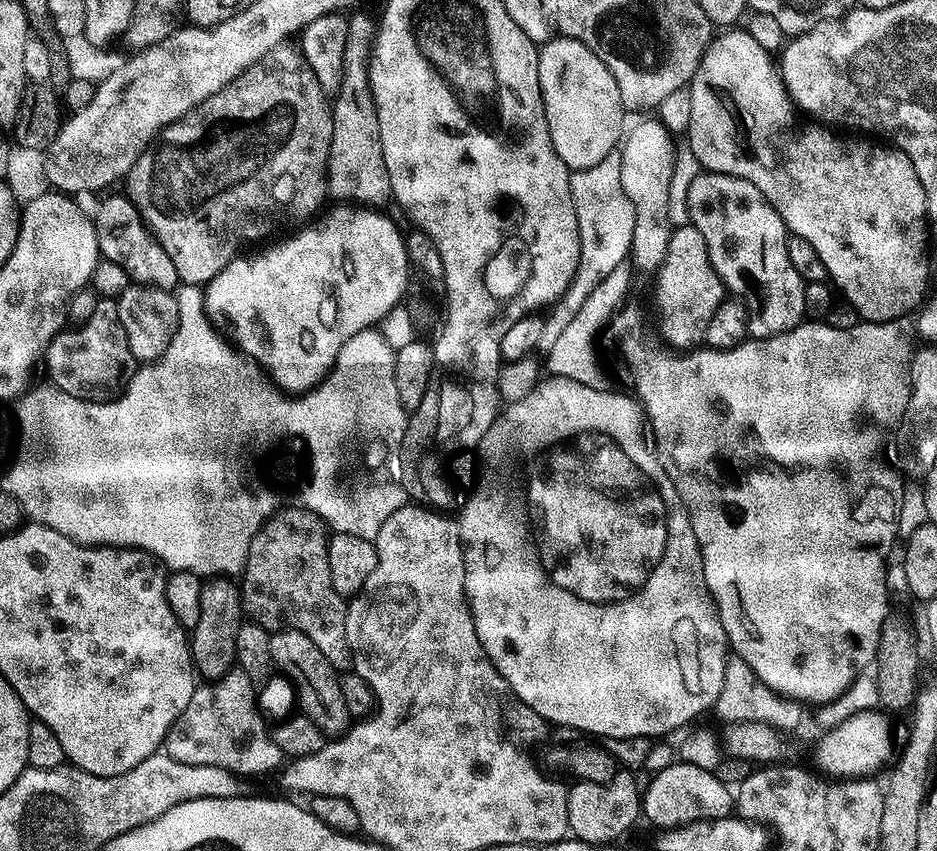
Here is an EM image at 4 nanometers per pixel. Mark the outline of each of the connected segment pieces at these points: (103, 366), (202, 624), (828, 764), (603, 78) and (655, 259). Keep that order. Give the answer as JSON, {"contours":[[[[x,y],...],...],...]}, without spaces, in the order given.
{"contours":[[[[101,298],[98,306],[94,306],[94,314],[90,314],[90,318],[86,318],[79,326],[59,332],[44,353],[43,363],[48,364],[47,379],[56,387],[66,390],[66,394],[74,394],[74,398],[103,402],[121,396],[136,373],[138,361],[130,350],[130,342],[126,342],[126,330],[122,330],[122,318],[118,318],[115,299]]],[[[228,578],[209,579],[202,590],[202,611],[198,613],[198,626],[190,629],[192,666],[205,681],[217,680],[219,676],[233,671],[241,623],[242,597],[239,587]]],[[[868,709],[827,729],[814,750],[813,767],[821,775],[835,780],[868,778],[882,766],[887,767],[896,745],[892,742],[892,726],[886,717],[883,711]]],[[[560,36],[539,45],[538,82],[550,142],[572,172],[598,166],[617,151],[626,132],[626,111],[614,75],[581,40]]],[[[640,118],[636,125],[627,129],[622,140],[622,147],[618,152],[620,162],[620,191],[630,198],[630,202],[636,205],[634,214],[634,238],[630,241],[630,260],[633,265],[652,264],[659,265],[666,256],[668,249],[668,238],[670,235],[670,215],[667,207],[670,199],[670,182],[675,174],[675,158],[677,145],[672,144],[673,133],[668,131],[668,127],[659,119],[646,120],[650,118]]]]}

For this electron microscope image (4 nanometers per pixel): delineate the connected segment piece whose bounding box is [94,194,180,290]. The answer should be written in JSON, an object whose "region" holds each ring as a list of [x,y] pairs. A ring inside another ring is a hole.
{"region":[[[127,195],[108,196],[94,211],[96,237],[103,259],[118,263],[124,268],[129,281],[146,284],[149,288],[175,289],[180,284],[178,270],[174,270],[174,262],[170,262],[170,254],[162,250],[162,246],[149,232],[144,219],[132,205]]]}

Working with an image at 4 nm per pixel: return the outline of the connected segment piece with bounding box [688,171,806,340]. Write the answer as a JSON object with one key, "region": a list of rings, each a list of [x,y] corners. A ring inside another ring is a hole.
{"region":[[[701,171],[690,183],[688,204],[690,223],[696,227],[698,234],[702,234],[702,238],[706,238],[706,250],[718,278],[725,289],[744,304],[748,312],[748,336],[765,340],[767,336],[791,332],[798,327],[805,319],[806,281],[800,277],[798,270],[794,270],[790,254],[786,251],[786,242],[790,235],[788,228],[782,222],[778,210],[770,206],[762,190],[758,190],[754,182],[746,182],[746,178]]]}

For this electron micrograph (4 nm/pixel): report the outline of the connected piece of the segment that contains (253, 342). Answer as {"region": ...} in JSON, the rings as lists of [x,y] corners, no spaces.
{"region":[[[368,206],[332,207],[336,208],[330,209],[331,207],[329,207],[319,219],[301,227],[299,230],[293,231],[291,233],[293,236],[289,240],[282,241],[281,244],[272,244],[269,248],[264,248],[261,252],[254,253],[253,256],[236,255],[203,289],[204,311],[207,312],[208,319],[220,330],[224,330],[224,327],[228,324],[229,330],[232,331],[233,337],[231,336],[231,339],[234,341],[235,347],[247,359],[256,361],[264,369],[268,379],[285,394],[303,394],[312,391],[336,364],[336,359],[342,350],[342,346],[346,346],[346,342],[350,338],[354,338],[354,334],[358,334],[367,328],[376,328],[383,317],[404,300],[402,299],[404,291],[408,288],[410,269],[406,246],[404,245],[405,237],[397,228],[395,222],[383,211],[373,210]]]}

